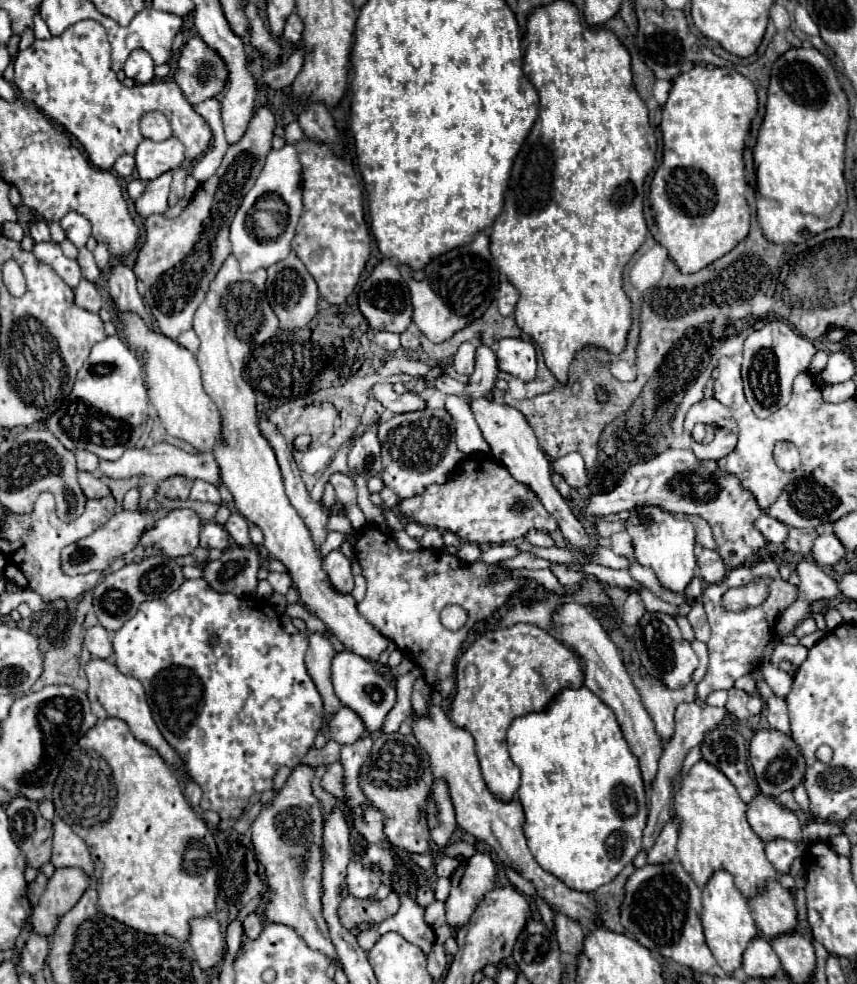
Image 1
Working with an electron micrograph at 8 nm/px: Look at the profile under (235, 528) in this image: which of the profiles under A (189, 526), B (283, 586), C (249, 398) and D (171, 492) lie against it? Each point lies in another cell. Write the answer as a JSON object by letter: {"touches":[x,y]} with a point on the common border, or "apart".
{"A":"apart","B":"apart","C":{"touches":[242,516]},"D":"apart"}

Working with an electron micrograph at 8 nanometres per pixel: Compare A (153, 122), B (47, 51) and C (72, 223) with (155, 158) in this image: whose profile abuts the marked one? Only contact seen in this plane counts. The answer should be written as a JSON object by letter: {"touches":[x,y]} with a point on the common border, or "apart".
{"A":{"touches":[157,140]},"B":{"touches":[182,144]},"C":"apart"}

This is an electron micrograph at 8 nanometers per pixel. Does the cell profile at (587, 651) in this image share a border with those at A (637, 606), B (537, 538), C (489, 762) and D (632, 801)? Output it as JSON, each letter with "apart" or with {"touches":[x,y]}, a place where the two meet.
{"A":"apart","B":"apart","C":{"touches":[573,651]},"D":{"touches":[621,731]}}

